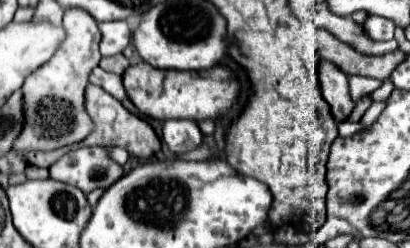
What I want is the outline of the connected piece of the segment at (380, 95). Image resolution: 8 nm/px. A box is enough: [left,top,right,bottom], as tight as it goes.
[370,79,394,102]

